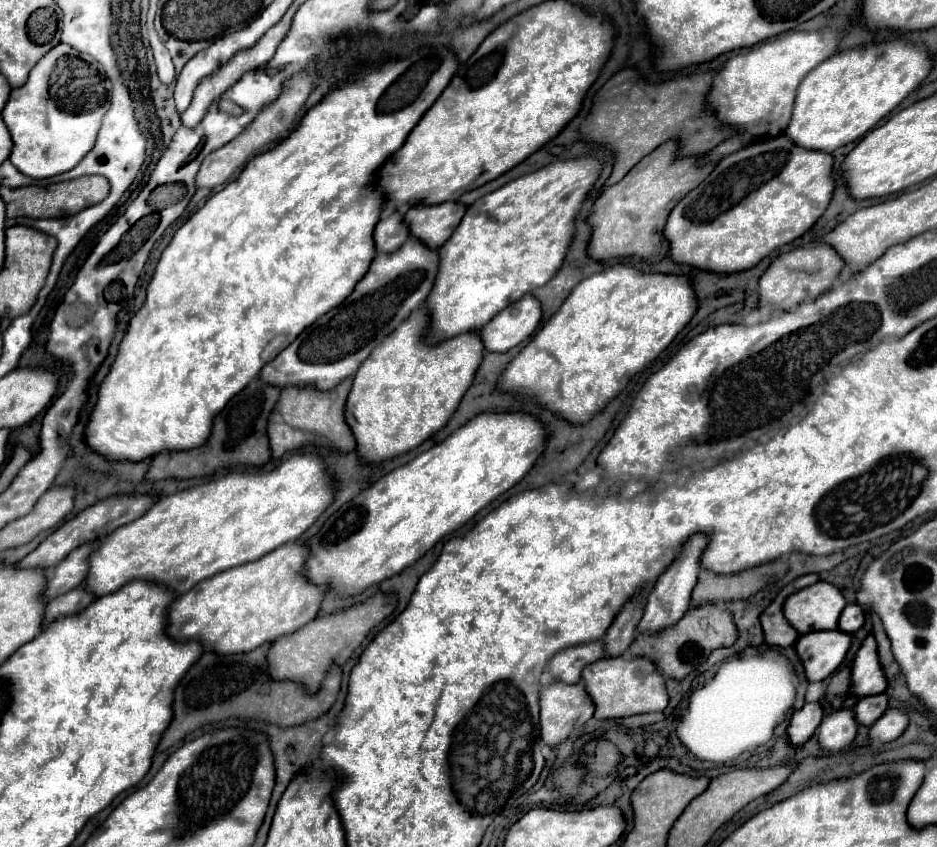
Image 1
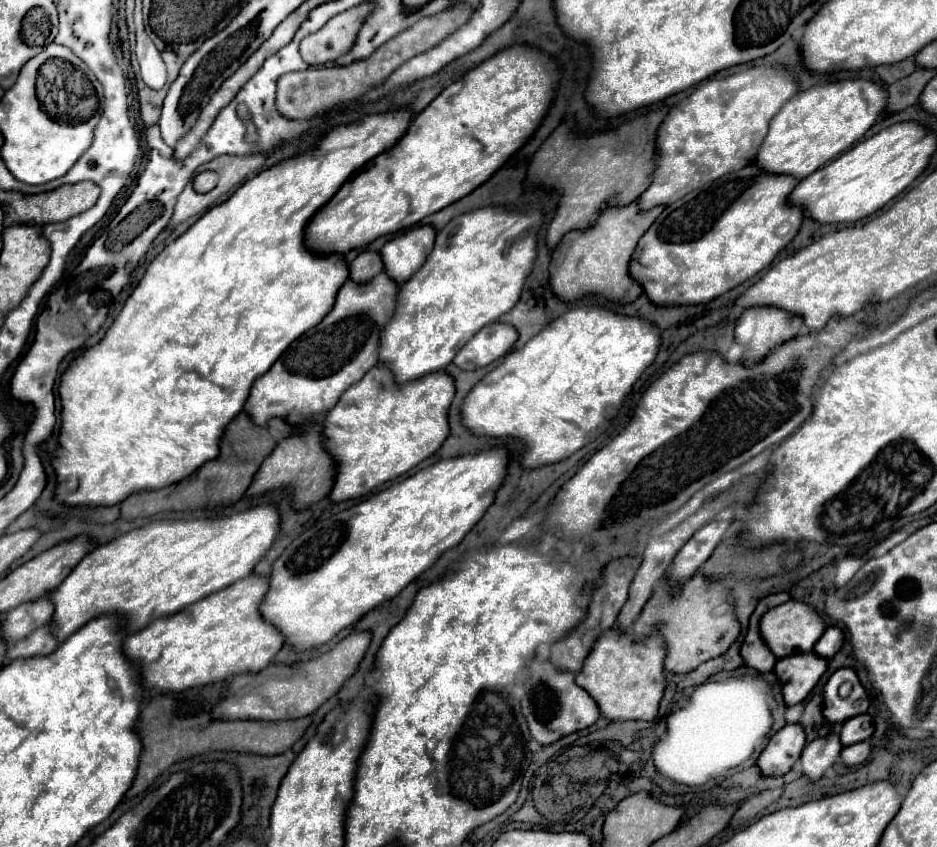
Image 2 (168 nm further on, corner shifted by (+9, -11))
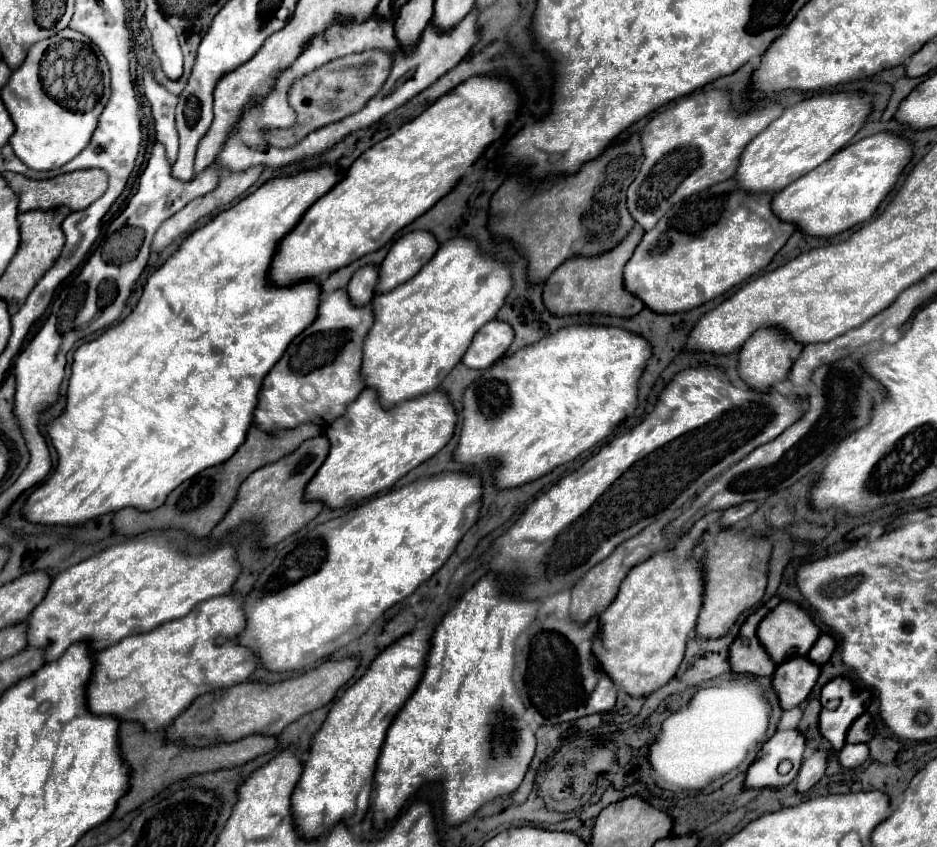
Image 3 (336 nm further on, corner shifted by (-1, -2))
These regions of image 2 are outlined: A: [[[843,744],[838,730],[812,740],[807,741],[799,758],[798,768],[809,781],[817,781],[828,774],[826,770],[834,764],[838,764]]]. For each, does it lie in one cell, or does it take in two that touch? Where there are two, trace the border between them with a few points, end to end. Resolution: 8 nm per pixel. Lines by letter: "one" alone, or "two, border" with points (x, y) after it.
A: one

